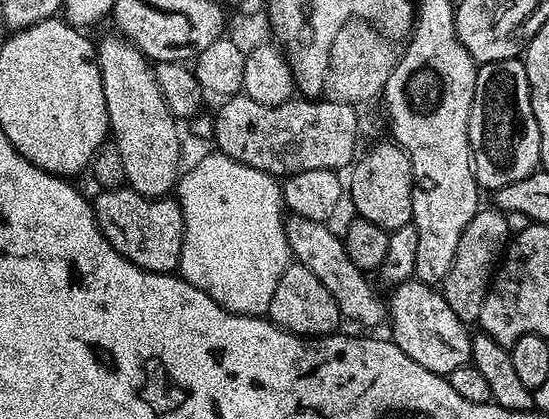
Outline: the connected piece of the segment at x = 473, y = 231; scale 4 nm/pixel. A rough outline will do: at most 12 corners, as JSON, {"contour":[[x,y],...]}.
{"contour":[[478,208],[443,282],[476,323],[511,240],[505,214]]}

